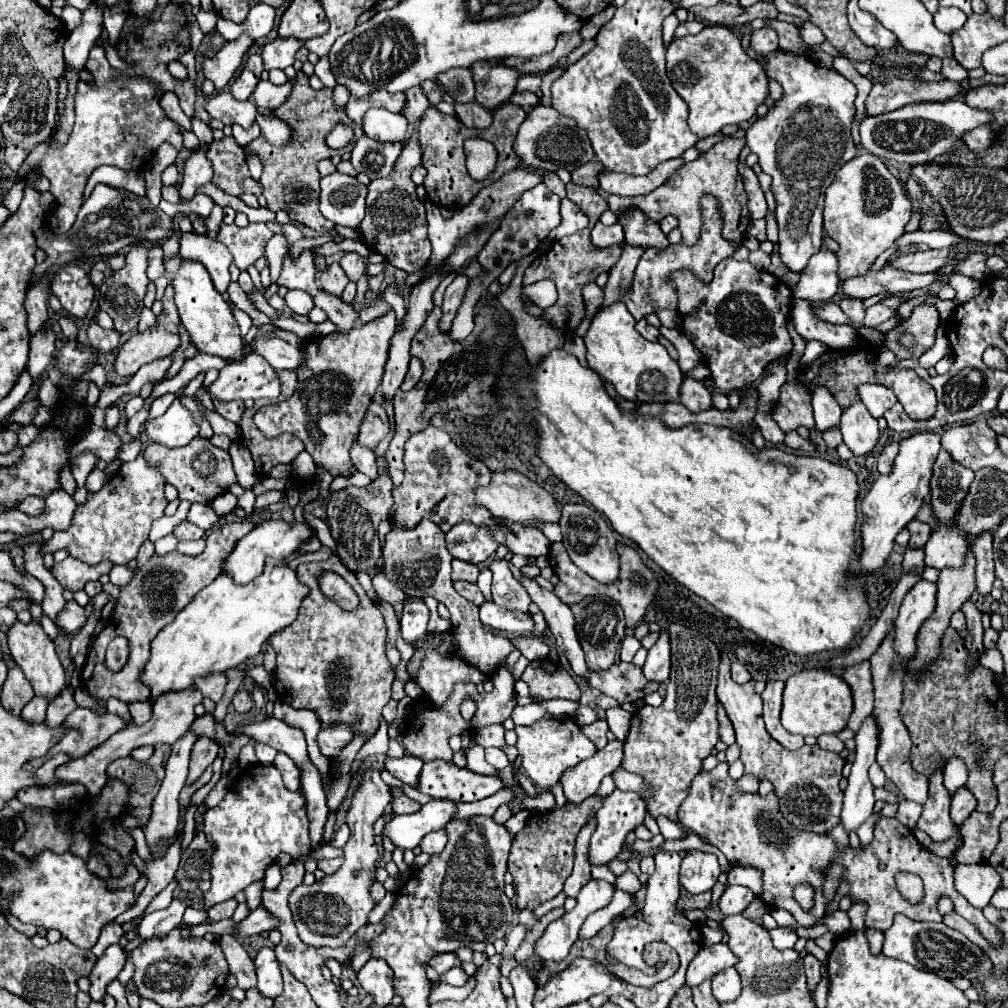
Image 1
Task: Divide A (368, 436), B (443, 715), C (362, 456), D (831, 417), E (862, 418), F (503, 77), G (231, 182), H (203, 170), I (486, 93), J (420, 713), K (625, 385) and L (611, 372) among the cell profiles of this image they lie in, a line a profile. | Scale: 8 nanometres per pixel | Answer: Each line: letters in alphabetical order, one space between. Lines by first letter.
A
B J
C
D
E
F I
G
H
K L

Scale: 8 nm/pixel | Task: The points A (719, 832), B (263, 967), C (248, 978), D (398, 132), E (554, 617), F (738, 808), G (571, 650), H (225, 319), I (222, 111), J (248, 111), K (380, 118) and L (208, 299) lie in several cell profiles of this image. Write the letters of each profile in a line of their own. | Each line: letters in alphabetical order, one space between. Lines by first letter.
A F
B
C
D K
E G
H L
I J

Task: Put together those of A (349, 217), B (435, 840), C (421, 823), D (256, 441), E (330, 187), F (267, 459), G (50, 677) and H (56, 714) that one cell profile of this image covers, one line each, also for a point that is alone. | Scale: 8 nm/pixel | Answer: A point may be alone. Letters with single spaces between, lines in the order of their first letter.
A E
B
C
D F
G
H

